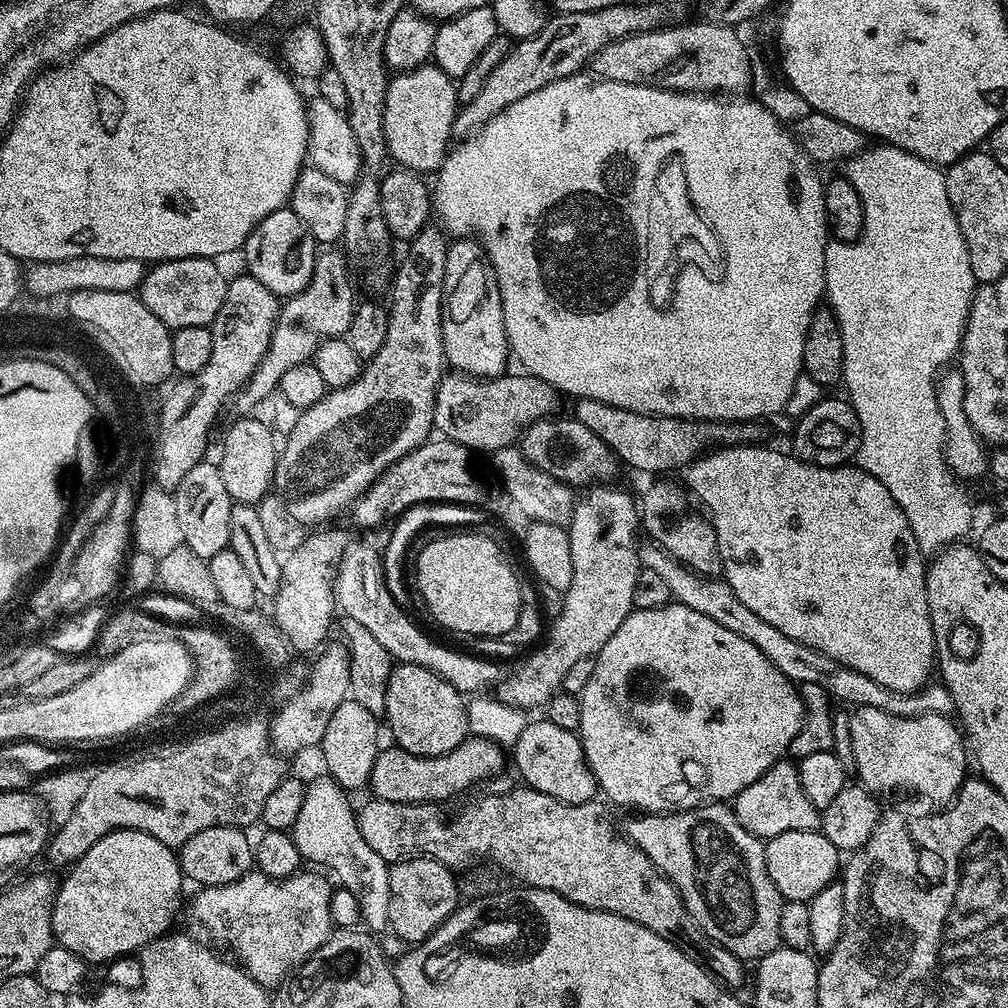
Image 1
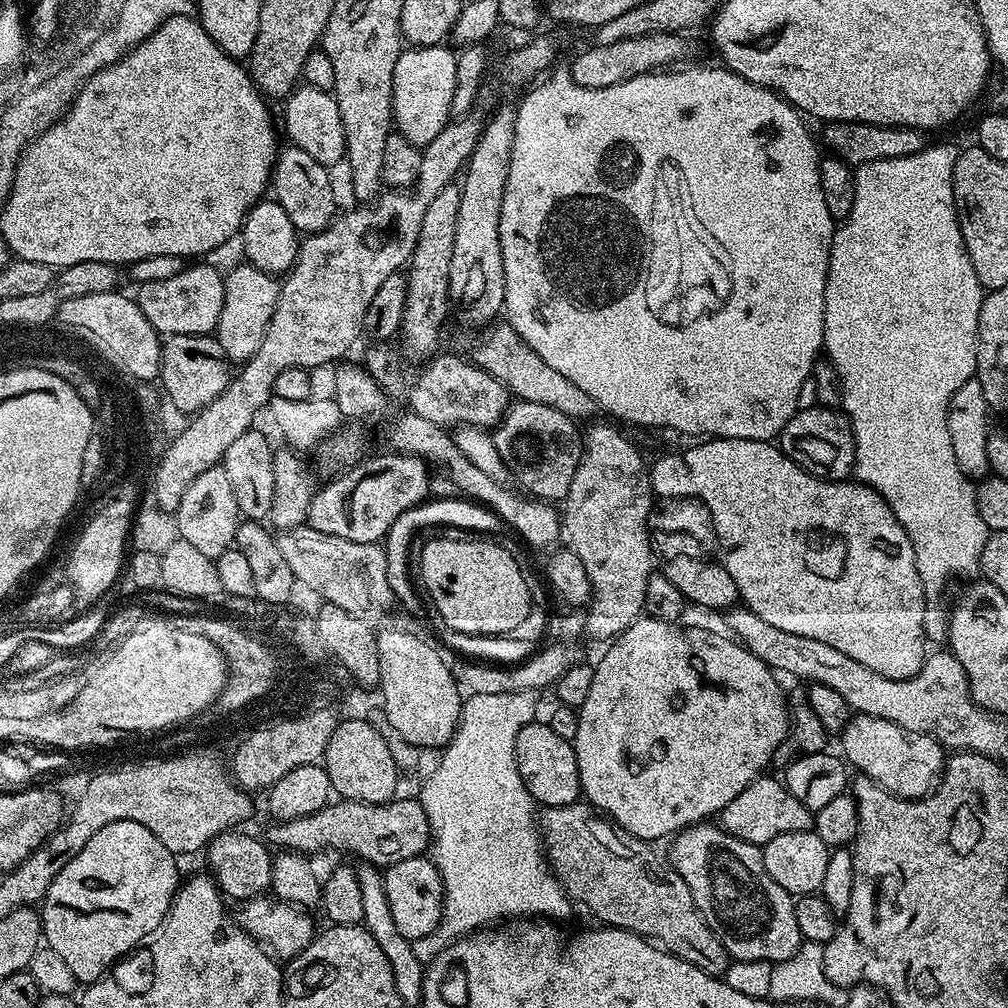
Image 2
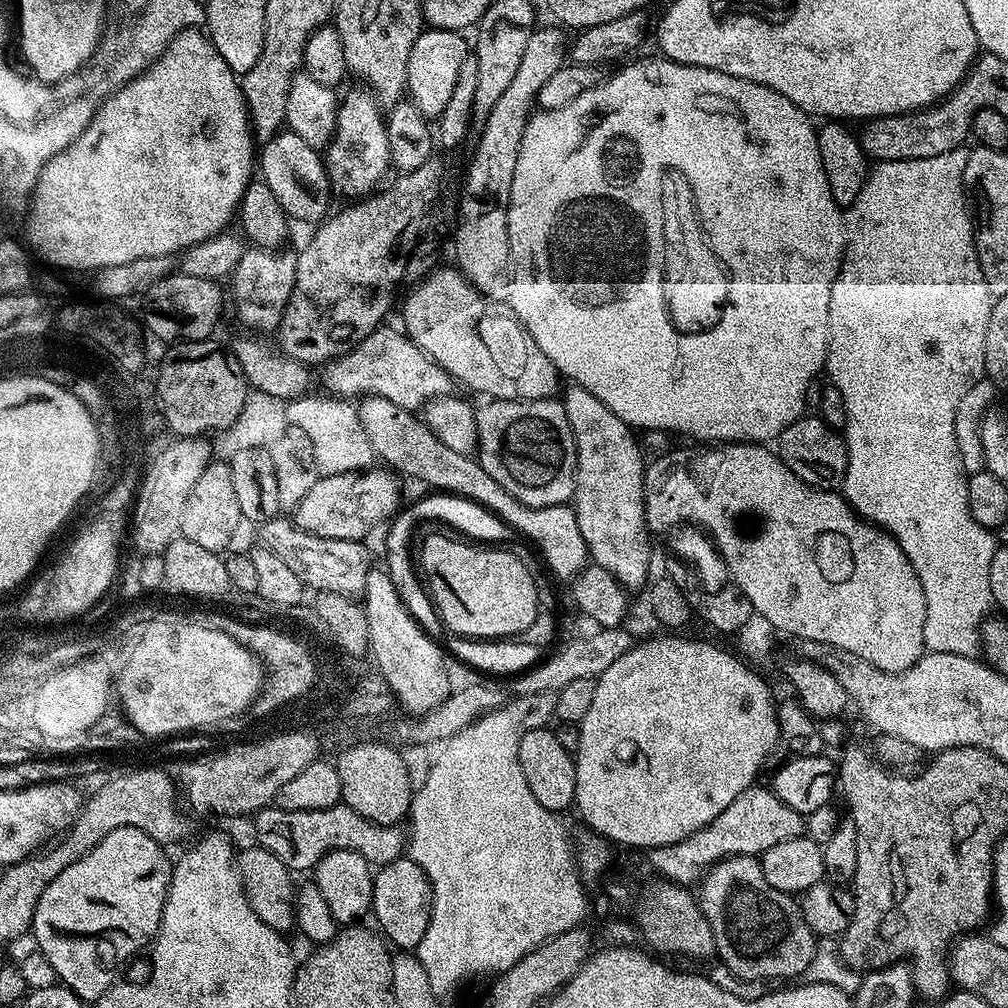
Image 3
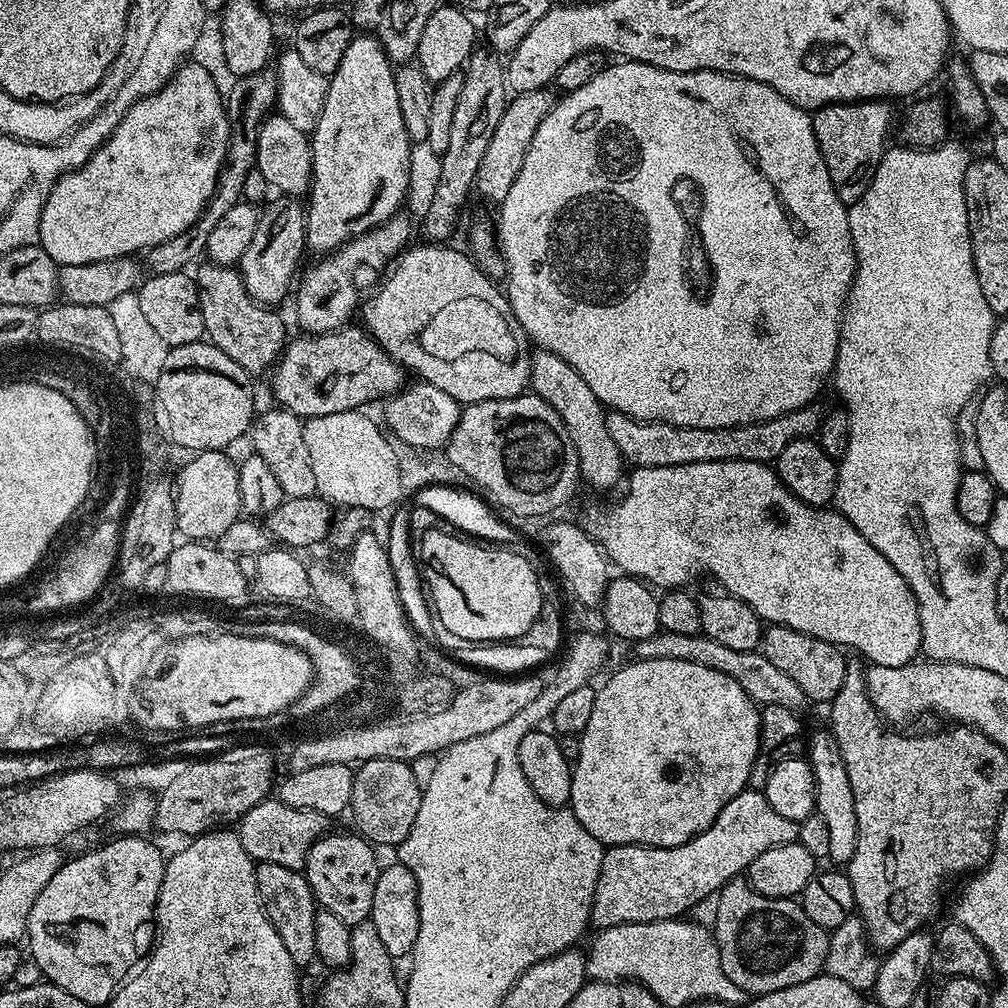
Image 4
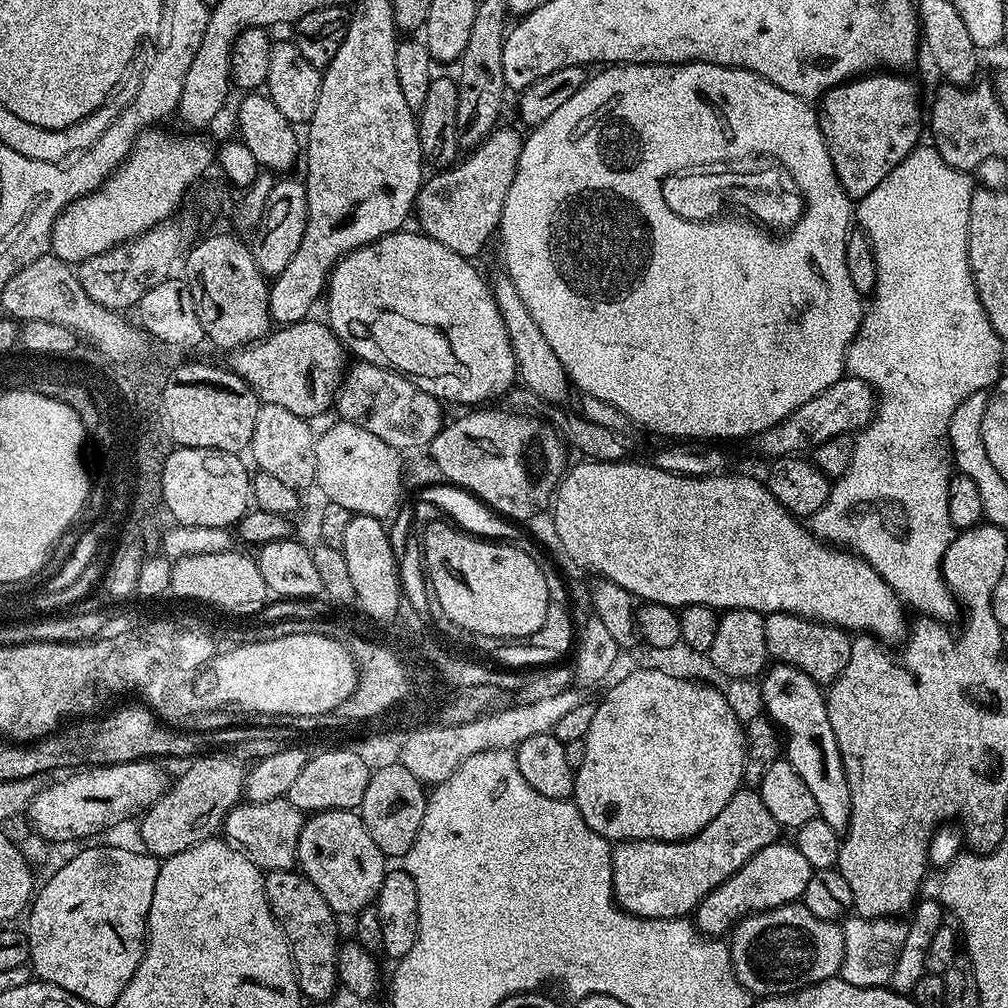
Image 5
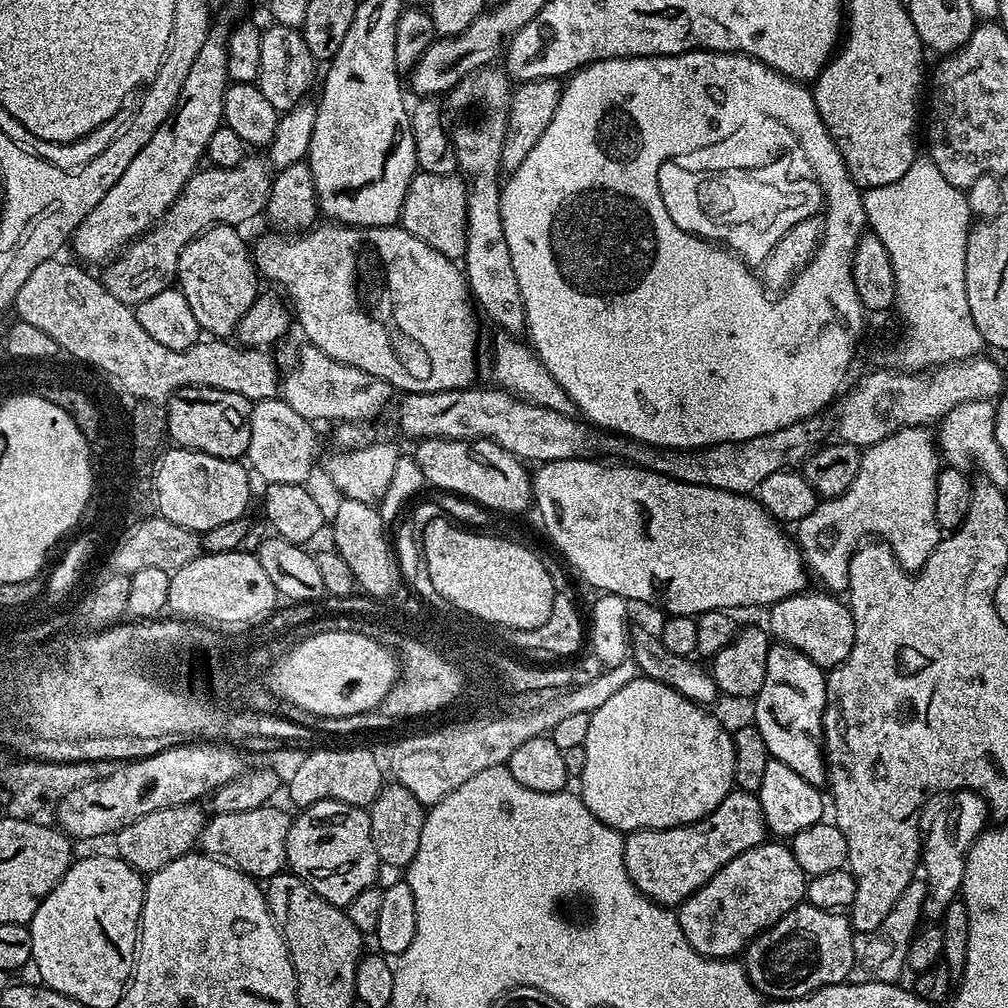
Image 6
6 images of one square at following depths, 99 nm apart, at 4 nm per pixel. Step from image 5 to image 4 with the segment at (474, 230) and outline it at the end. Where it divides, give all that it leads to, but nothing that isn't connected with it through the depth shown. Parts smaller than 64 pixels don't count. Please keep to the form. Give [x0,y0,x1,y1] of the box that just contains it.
[475,88,554,206]

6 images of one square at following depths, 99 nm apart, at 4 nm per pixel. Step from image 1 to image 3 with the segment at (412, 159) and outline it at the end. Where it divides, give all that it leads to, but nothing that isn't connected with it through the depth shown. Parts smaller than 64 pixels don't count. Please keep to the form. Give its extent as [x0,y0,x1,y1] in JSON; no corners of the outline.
[406,28,470,118]

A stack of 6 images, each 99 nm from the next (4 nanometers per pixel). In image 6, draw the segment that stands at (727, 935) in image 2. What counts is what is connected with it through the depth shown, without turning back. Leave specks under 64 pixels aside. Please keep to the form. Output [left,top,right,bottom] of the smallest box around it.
[742,902,854,1000]

